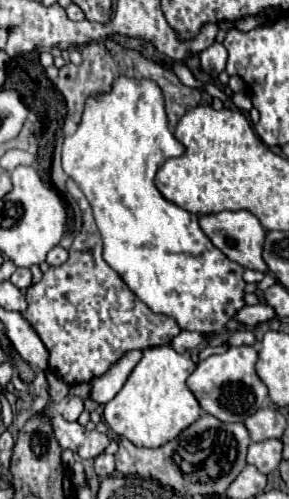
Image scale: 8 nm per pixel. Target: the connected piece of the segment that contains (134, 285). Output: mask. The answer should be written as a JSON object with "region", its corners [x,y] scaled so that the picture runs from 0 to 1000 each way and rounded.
{"region":[[[412,154],[398,166],[391,166],[391,178],[377,190],[349,190],[343,198],[308,198],[301,210],[294,210],[294,226],[287,226],[287,238],[273,246],[273,259],[225,275],[225,287],[218,287],[218,343],[280,375],[280,383],[294,387],[294,395],[308,399],[315,415],[322,415],[322,431],[329,431],[329,447],[336,447],[336,459],[356,475],[356,519],[419,551],[419,559],[439,567],[439,575],[529,623],[529,627],[550,627],[550,631],[578,631],[592,639],[606,639],[619,647],[626,659],[640,663],[682,663],[696,667],[709,679],[723,675],[744,675],[744,671],[765,671],[779,667],[779,651],[792,639],[806,639],[820,631],[827,619],[848,615],[848,603],[841,603],[841,591],[848,591],[848,563],[841,563],[841,535],[792,523],[730,483],[723,475],[696,463],[689,455],[689,443],[682,443],[682,431],[612,415],[606,407],[578,403],[550,379],[536,375],[536,351],[550,343],[550,335],[592,319],[592,315],[619,315],[640,307],[640,295],[599,275],[599,267],[585,263],[585,251],[578,251],[578,234],[571,234],[571,218],[564,218],[564,190],[557,190],[557,178],[529,166],[529,162],[509,162],[509,158],[439,158],[439,154]]]}

